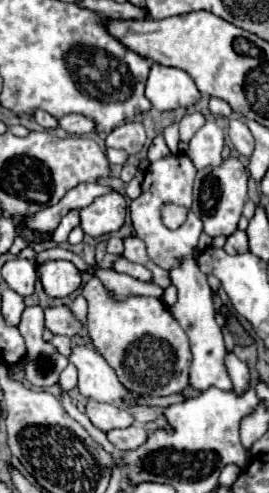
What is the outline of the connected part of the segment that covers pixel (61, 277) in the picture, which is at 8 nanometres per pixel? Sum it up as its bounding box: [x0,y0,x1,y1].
[35,260,81,298]

